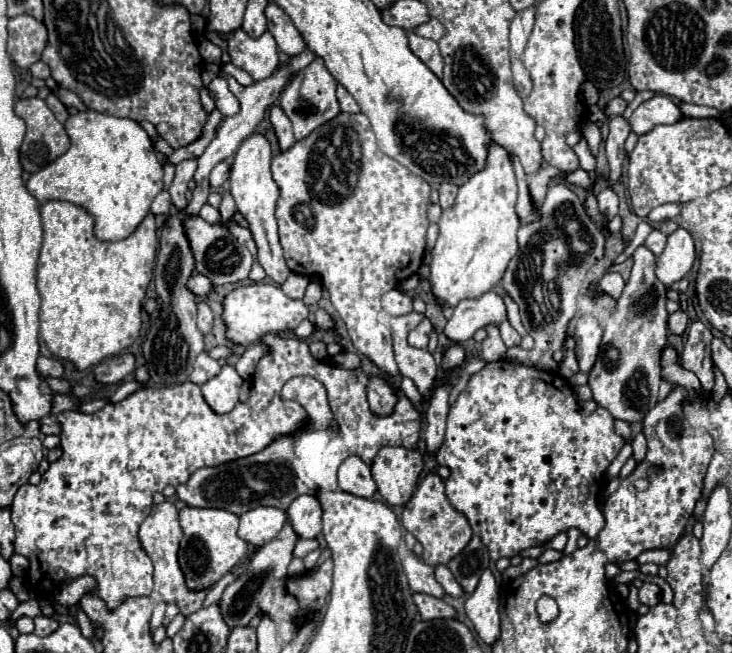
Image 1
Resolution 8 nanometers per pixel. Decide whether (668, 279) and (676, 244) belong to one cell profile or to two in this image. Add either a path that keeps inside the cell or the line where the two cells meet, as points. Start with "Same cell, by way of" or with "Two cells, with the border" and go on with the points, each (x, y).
Same cell, by way of (674, 262)

